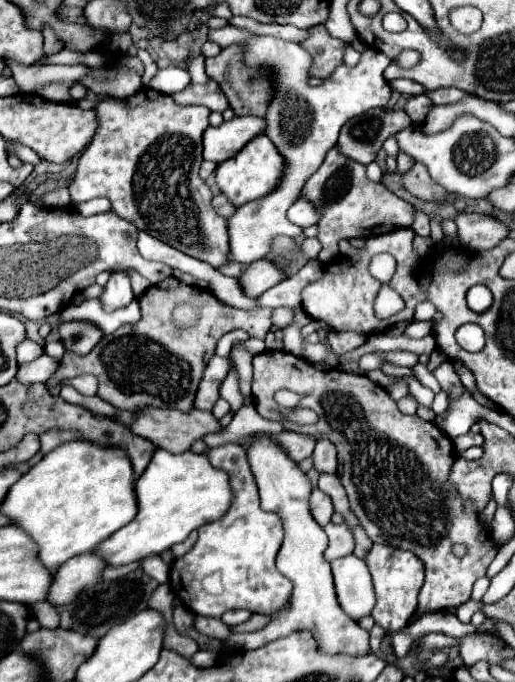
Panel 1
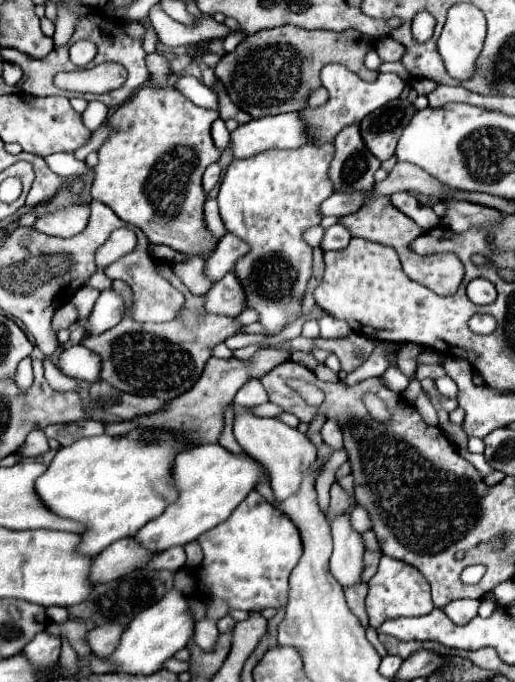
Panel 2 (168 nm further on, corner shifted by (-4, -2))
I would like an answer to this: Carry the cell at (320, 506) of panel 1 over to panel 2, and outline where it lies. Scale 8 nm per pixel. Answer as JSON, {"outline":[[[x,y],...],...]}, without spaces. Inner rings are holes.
{"outline":[[[334,483],[332,485],[332,491],[330,491],[330,507],[328,507],[328,521],[338,515],[338,513],[344,513],[344,511],[350,511],[352,507],[356,505],[356,497],[346,493],[340,483]]]}

